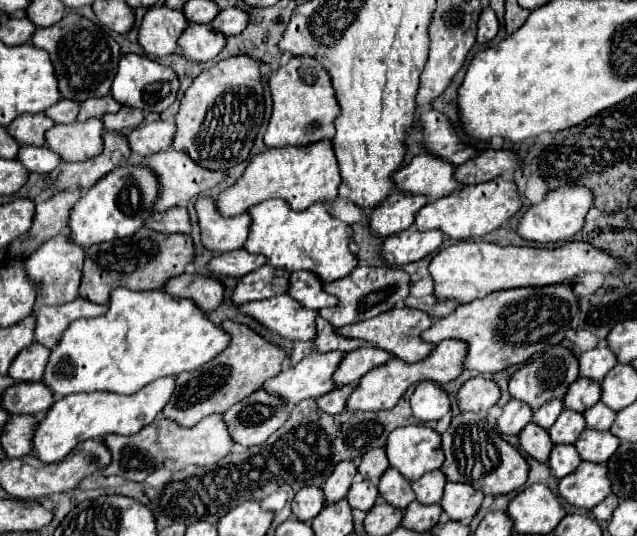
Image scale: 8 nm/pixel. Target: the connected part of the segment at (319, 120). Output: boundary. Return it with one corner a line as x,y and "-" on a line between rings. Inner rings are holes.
291,57
289,63
281,65
273,77
269,79
271,95
273,95
273,115
265,133
267,147
287,147
287,145
309,145
321,139
331,139
335,135
335,117
339,117
339,103
335,101
335,89
331,85
331,77
323,65
319,65
313,57

